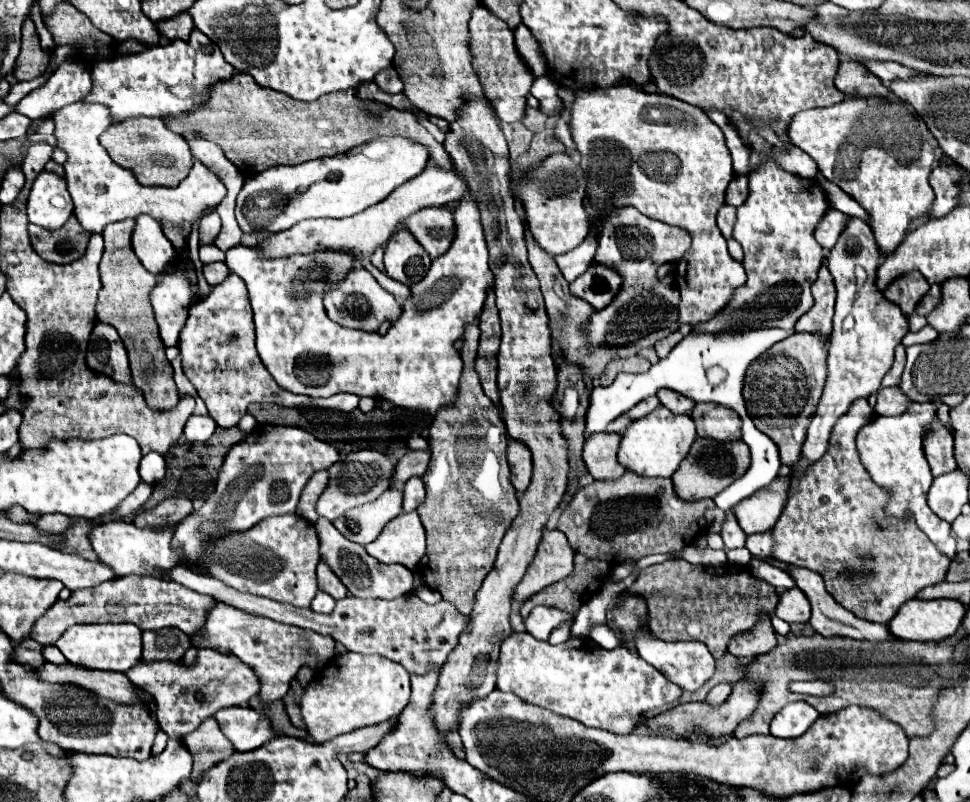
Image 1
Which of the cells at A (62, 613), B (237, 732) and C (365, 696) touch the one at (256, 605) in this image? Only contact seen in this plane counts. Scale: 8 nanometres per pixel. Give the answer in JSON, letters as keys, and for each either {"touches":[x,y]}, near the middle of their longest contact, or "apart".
{"A":{"touches":[192,589]},"B":"apart","C":{"touches":[383,657]}}

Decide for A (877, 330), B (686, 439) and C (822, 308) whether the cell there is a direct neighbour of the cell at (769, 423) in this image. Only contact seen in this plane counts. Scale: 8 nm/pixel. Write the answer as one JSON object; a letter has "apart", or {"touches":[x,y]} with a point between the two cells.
{"A":{"touches":[818,401]},"B":"apart","C":{"touches":[811,332]}}

